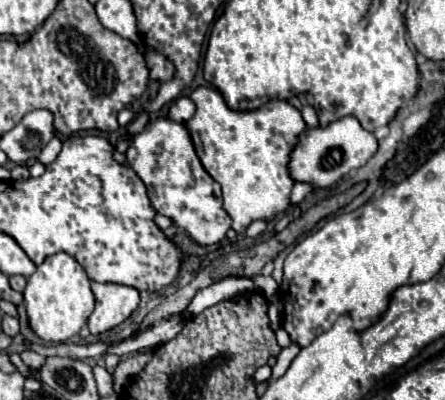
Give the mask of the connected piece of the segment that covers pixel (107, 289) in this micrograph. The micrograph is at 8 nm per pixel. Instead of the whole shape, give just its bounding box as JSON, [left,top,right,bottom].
[87,282,139,334]

